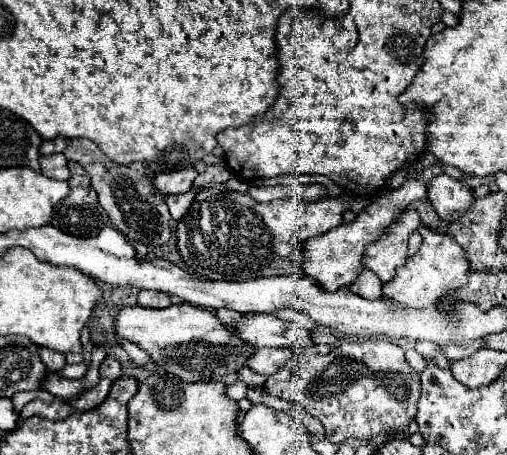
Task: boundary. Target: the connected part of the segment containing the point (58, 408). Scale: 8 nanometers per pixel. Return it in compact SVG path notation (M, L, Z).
M36 399L27 403L20 413L18 423L22 423L24 419L39 415L50 420L62 420L70 415L72 409L69 404L64 401L55 399L51 403Z

